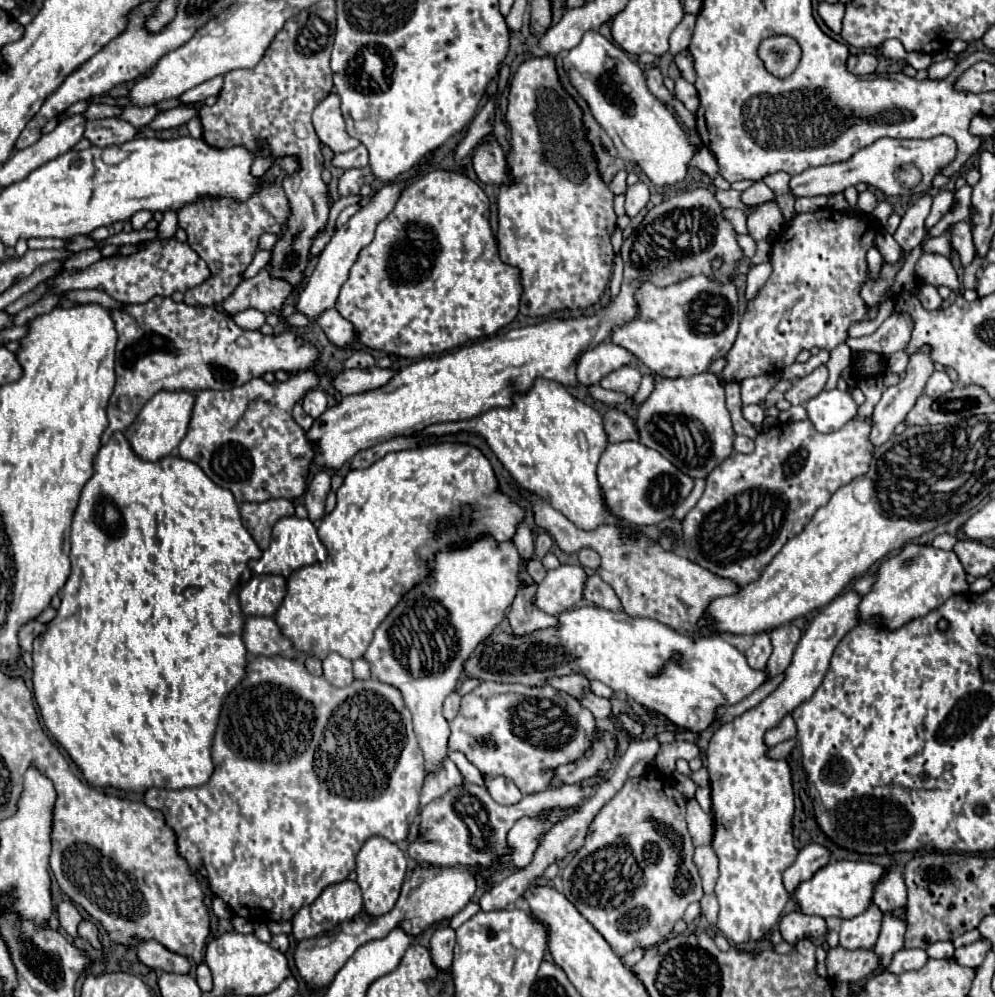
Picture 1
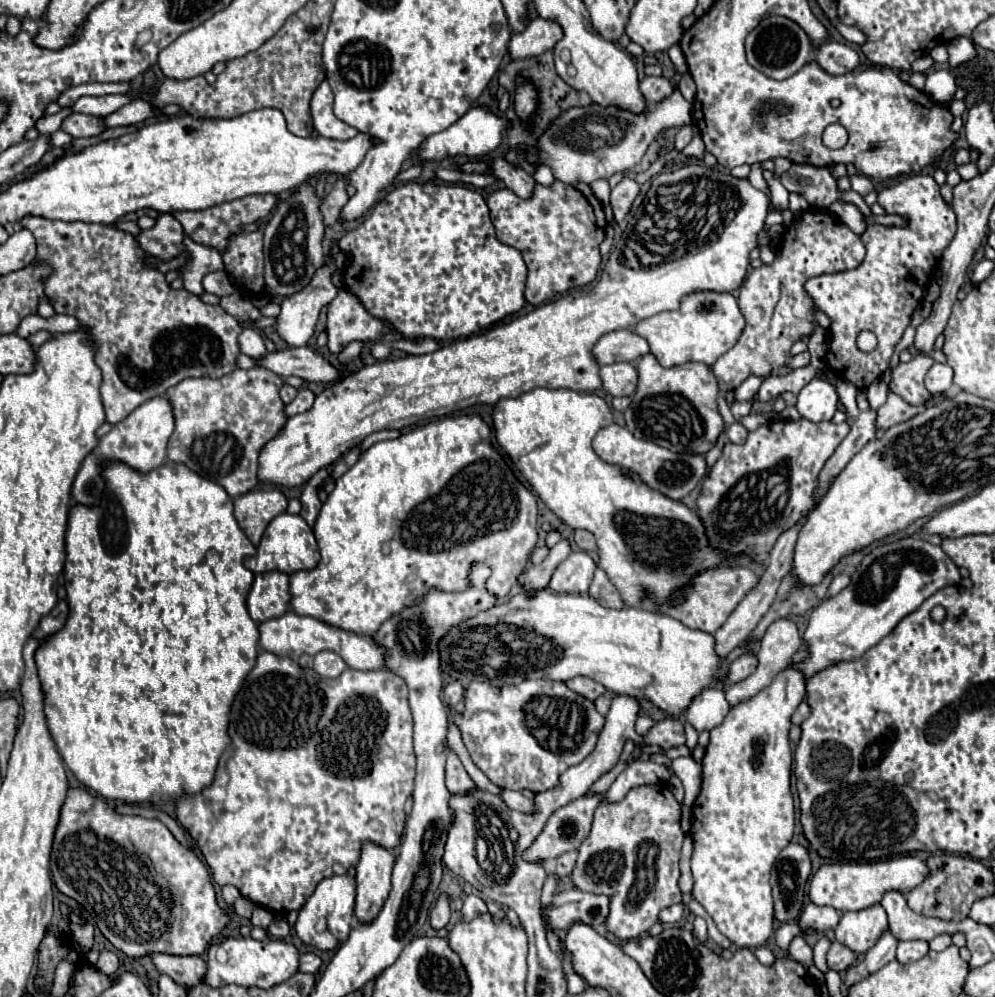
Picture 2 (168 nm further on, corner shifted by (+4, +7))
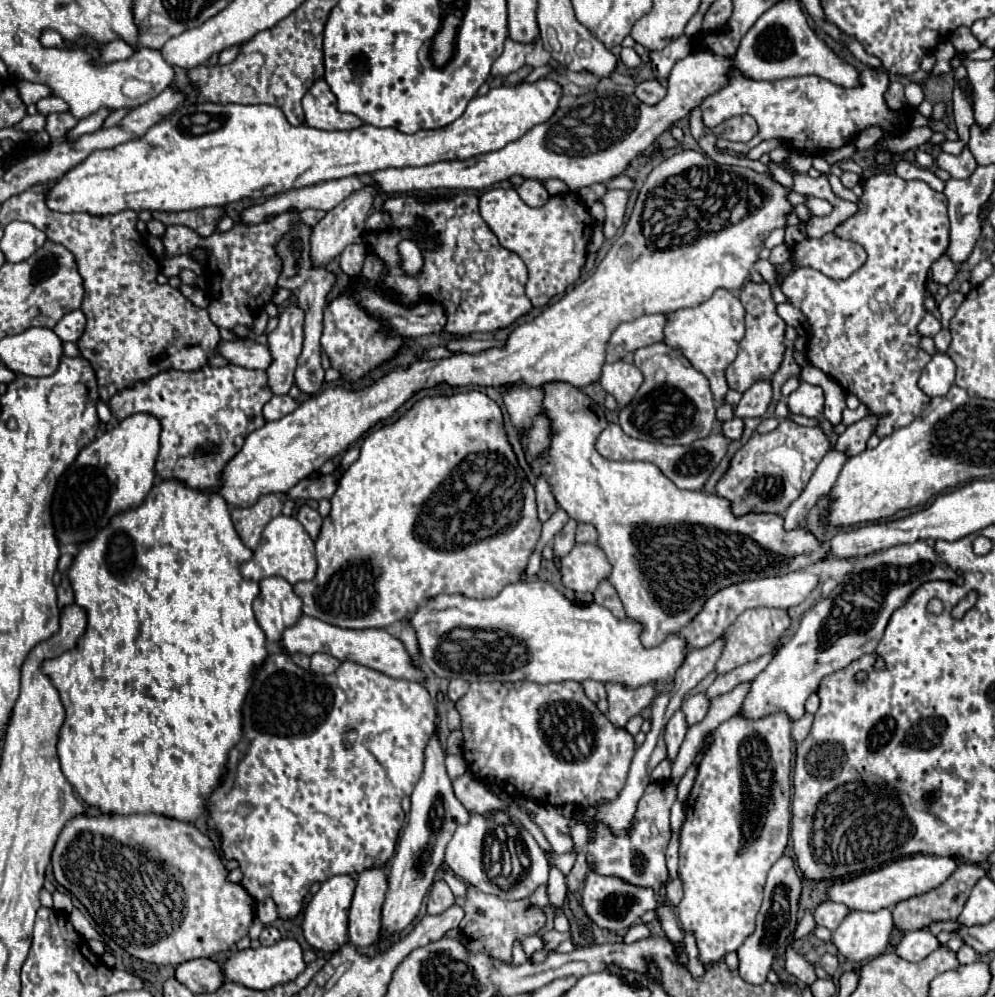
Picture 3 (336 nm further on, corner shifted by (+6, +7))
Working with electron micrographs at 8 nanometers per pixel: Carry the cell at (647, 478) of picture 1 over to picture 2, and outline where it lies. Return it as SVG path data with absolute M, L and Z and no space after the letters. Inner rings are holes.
M611 423L609 427L601 429L595 439L593 439L593 449L595 453L611 465L617 465L619 469L623 469L625 473L637 475L643 483L647 483L651 489L667 495L669 499L683 499L685 495L689 495L697 483L705 477L707 473L707 465L705 465L705 457L701 455L683 455L683 453L671 453L669 449L663 449L651 441L643 441L643 439L635 439L631 435L631 431L627 431L625 427Z

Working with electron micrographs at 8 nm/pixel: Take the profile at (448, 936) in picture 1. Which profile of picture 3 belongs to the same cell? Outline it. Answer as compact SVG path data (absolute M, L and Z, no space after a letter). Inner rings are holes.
M435 881L431 885L429 899L427 899L427 913L429 915L439 915L445 909L449 909L453 905L453 901L455 901L455 895L451 893L449 885L445 881Z

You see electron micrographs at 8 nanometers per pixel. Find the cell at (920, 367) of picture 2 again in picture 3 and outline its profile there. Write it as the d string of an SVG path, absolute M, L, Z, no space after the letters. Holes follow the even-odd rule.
M877 173L863 183L863 195L857 201L857 213L839 223L833 233L837 237L861 243L867 251L867 261L851 277L835 281L815 269L799 267L795 273L783 279L781 291L787 301L801 309L811 329L807 341L807 361L821 369L827 377L835 379L843 391L857 395L867 405L869 415L877 415L877 437L887 437L895 429L909 425L931 401L917 387L921 371L929 363L931 355L919 349L921 335L917 331L925 311L925 279L931 263L941 257L949 245L949 217L947 199L943 193L933 191L923 181L903 181L895 173Z

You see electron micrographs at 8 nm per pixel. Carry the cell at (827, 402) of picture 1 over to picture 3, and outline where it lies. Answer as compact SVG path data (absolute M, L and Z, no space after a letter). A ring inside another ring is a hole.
M801 383L787 399L789 411L795 415L805 415L805 417L819 417L823 413L825 397L823 391L815 385Z

